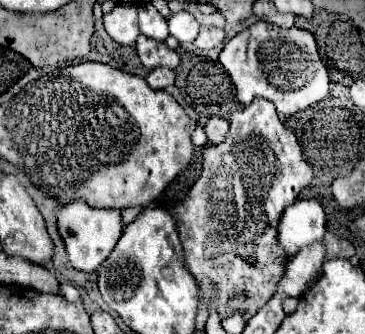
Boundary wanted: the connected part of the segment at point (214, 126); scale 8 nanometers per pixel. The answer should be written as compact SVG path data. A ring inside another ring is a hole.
M210 117L208 123L204 125L206 135L208 135L208 143L216 145L220 141L224 141L224 135L228 133L228 121L222 117Z

